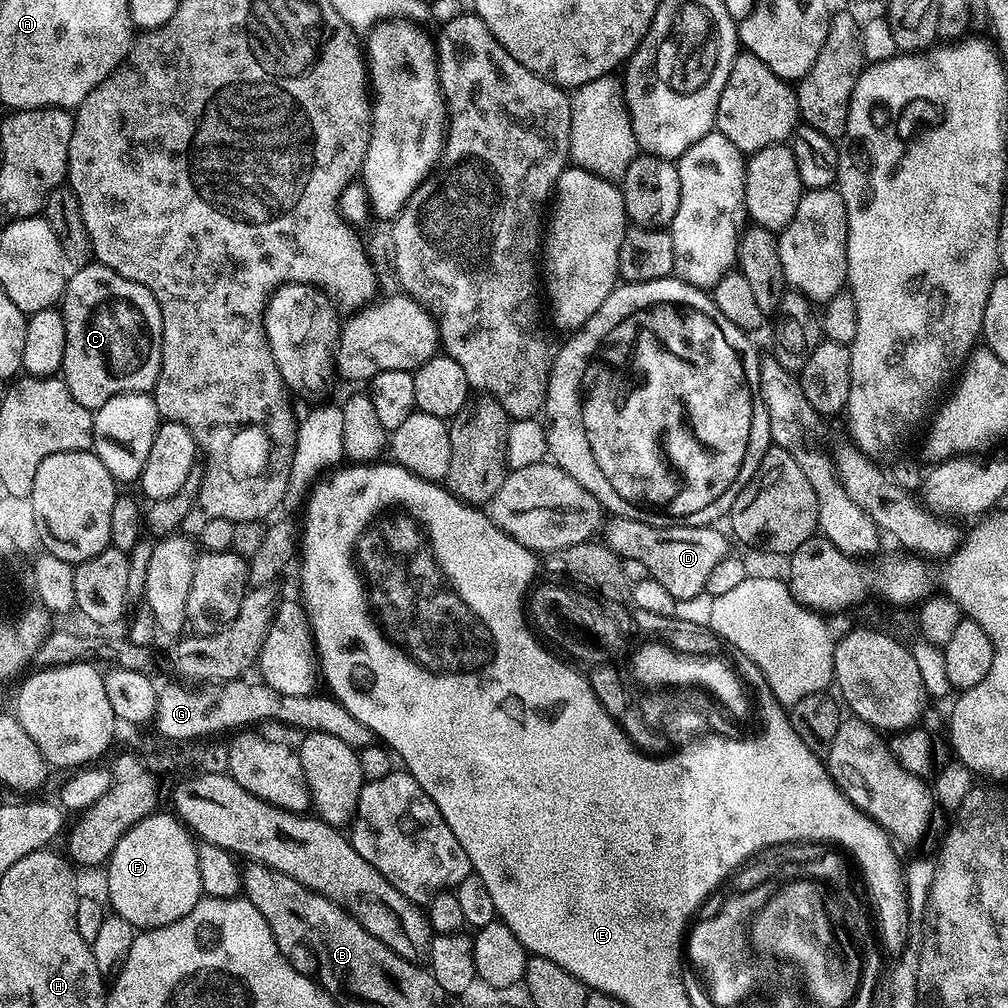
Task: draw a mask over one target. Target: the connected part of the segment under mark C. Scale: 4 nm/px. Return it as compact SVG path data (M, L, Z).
M93 262L67 277L62 311L66 322L62 379L82 406L95 410L123 392L155 389L162 354L162 312L146 286Z

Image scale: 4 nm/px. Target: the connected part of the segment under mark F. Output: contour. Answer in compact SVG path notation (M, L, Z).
M157 810L152 815L142 818L114 846L111 858L108 859L108 900L112 903L111 911L117 916L126 918L133 928L147 930L161 928L178 922L178 918L186 918L194 910L194 906L202 898L203 884L199 877L198 844L193 833L189 831L183 820L175 815L167 816L163 810Z

